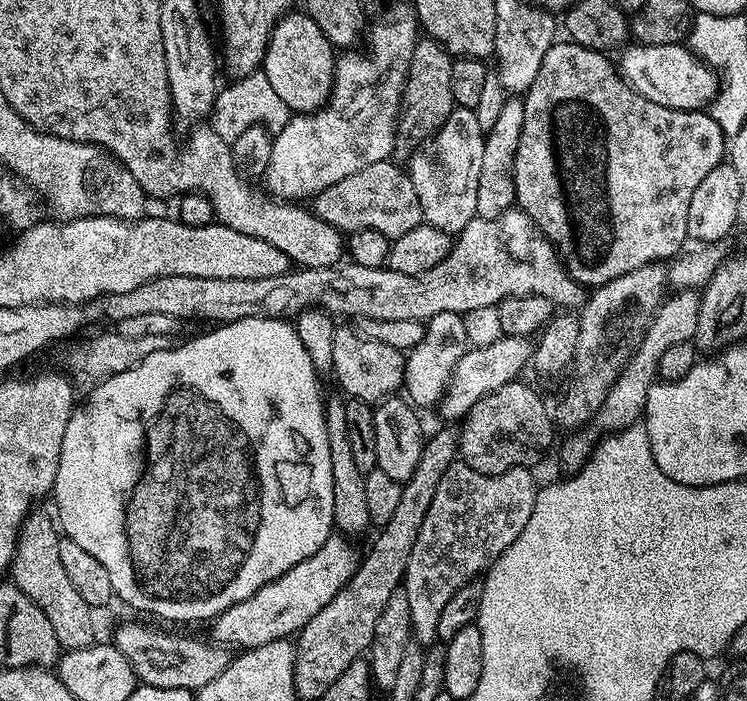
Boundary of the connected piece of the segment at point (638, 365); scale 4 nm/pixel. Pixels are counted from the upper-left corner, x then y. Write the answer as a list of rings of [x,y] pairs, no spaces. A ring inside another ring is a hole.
[[[681,288],[665,295],[664,301],[656,307],[647,321],[643,329],[644,337],[641,340],[639,337],[632,357],[628,359],[628,365],[618,374],[618,378],[610,386],[606,398],[596,411],[594,424],[605,428],[603,431],[609,434],[627,428],[629,425],[635,425],[643,417],[646,394],[650,386],[658,380],[658,362],[662,362],[662,353],[678,342],[695,341],[699,313],[700,292],[697,289]]]

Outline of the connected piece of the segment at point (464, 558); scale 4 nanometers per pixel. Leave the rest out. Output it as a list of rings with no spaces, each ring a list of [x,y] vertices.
[[[455,462],[442,474],[410,553],[402,583],[406,602],[410,602],[415,643],[428,646],[437,639],[436,627],[442,606],[454,598],[463,584],[473,579],[472,575],[479,568],[487,569],[497,560],[510,542],[522,534],[522,526],[530,522],[538,483],[528,472],[531,471],[527,467],[511,468],[502,474],[487,476],[462,462]]]

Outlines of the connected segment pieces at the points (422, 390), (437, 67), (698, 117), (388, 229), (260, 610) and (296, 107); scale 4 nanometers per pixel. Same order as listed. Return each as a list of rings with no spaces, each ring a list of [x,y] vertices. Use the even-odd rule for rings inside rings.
[[[443,312],[434,314],[424,324],[423,350],[413,350],[407,353],[404,361],[404,382],[403,391],[407,399],[411,401],[417,409],[435,409],[440,401],[444,399],[444,393],[448,391],[448,380],[452,377],[452,372],[458,366],[460,353],[469,347],[466,338],[466,322],[459,312]]]
[[[431,38],[417,39],[414,46],[414,54],[410,58],[410,70],[408,80],[404,83],[404,99],[398,117],[398,132],[412,143],[412,146],[419,146],[433,136],[450,118],[454,103],[451,94],[451,68],[454,57],[451,52],[444,49]]]
[[[557,42],[550,46],[550,50],[546,50],[546,58],[542,58],[542,66],[538,70],[538,75],[534,77],[534,82],[523,93],[524,101],[524,125],[522,126],[522,138],[518,142],[518,154],[514,162],[514,186],[516,187],[516,204],[521,208],[534,223],[537,224],[539,235],[552,243],[556,249],[557,256],[564,262],[564,267],[568,269],[574,279],[587,286],[589,289],[598,288],[600,285],[610,282],[614,278],[622,278],[622,274],[630,274],[630,270],[638,270],[638,266],[646,266],[657,262],[668,262],[673,259],[685,247],[688,240],[688,227],[686,226],[686,217],[690,215],[690,198],[694,198],[694,189],[702,182],[702,178],[706,178],[706,174],[710,174],[710,170],[714,170],[714,166],[718,166],[726,156],[726,137],[722,126],[718,126],[718,122],[714,122],[714,118],[707,111],[678,110],[677,108],[667,108],[666,106],[658,106],[658,102],[650,102],[650,98],[642,98],[642,94],[638,94],[635,90],[620,77],[617,65],[607,60],[604,52],[596,52],[593,48],[587,48],[581,44],[573,44],[571,42]]]
[[[391,159],[374,162],[374,166],[366,166],[366,170],[358,170],[358,174],[350,174],[346,178],[342,178],[342,182],[317,192],[314,197],[316,215],[321,216],[327,224],[333,224],[345,234],[369,228],[389,238],[406,234],[406,230],[414,230],[414,226],[423,224],[424,215],[422,214],[422,206],[418,202],[418,194],[414,191],[414,182],[408,177],[407,171],[401,165],[399,168],[398,165],[392,163]]]
[[[340,534],[328,537],[310,558],[302,558],[298,566],[290,566],[286,574],[274,578],[266,586],[259,588],[250,598],[230,606],[211,621],[211,639],[221,646],[232,650],[247,650],[269,644],[275,640],[288,640],[295,637],[300,629],[322,610],[328,602],[355,574],[361,557],[352,549],[353,542]]]
[[[293,10],[282,17],[272,31],[262,69],[292,114],[316,112],[328,103],[332,93],[337,55],[337,49],[333,48],[326,34],[318,30],[318,22],[303,10]]]

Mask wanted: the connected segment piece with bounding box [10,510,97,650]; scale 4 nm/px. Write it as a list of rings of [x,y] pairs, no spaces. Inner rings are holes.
[[[39,510],[29,512],[22,522],[18,534],[14,558],[10,565],[10,573],[12,572],[10,580],[11,583],[18,586],[18,590],[22,590],[22,594],[26,594],[26,598],[30,598],[30,602],[34,602],[38,606],[38,610],[42,610],[42,614],[46,614],[50,626],[54,626],[54,634],[58,634],[61,649],[91,648],[97,639],[96,628],[92,625],[94,608],[93,605],[86,602],[86,598],[82,598],[82,594],[78,594],[74,582],[70,582],[70,576],[66,574],[66,568],[62,566],[62,560],[58,558],[58,546],[61,539],[57,521],[53,517],[51,520],[46,513],[39,512]]]

